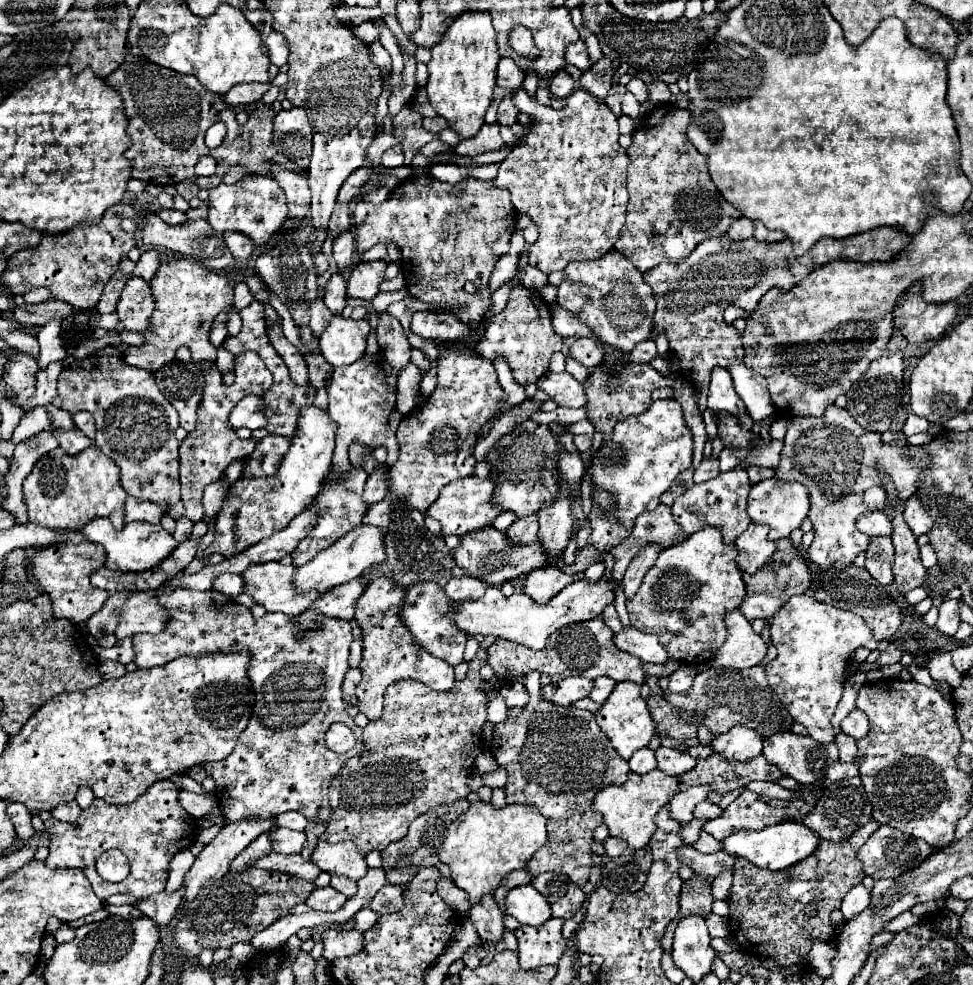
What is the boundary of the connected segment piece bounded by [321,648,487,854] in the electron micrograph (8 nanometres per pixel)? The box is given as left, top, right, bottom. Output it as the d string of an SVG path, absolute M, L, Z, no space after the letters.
M479 648L477 656L469 662L469 670L463 682L455 682L455 686L447 692L437 692L415 680L399 680L385 690L385 706L379 720L369 722L363 728L363 746L365 752L349 758L339 770L339 774L331 780L329 786L329 802L331 802L331 818L327 830L321 834L321 840L355 842L361 854L371 850L385 850L391 842L401 840L407 834L407 826L417 816L439 804L451 804L459 798L465 798L469 790L469 774L475 764L475 758L483 750L483 724L487 720L487 698L481 688L483 678L479 674L481 666L487 664L487 650Z

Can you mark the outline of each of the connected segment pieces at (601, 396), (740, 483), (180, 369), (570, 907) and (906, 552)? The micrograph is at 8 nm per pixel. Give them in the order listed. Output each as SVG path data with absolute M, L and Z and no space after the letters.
M623 364L617 372L605 372L601 368L595 368L589 376L585 390L587 390L587 406L591 414L591 422L597 430L601 430L603 438L609 440L613 434L613 426L617 420L629 416L629 414L641 414L651 406L651 392L657 388L671 386L673 378L659 374L651 364Z
M735 466L727 472L721 472L717 478L707 480L703 484L695 484L687 492L683 492L679 498L675 498L671 506L671 514L675 516L675 522L681 526L685 538L689 538L697 530L703 530L705 526L713 526L721 530L723 542L731 544L751 524L751 518L747 514L749 490L751 490L751 484L747 478L747 470L741 466Z
M171 360L155 372L155 380L167 400L175 406L181 426L187 432L195 430L197 408L203 398L203 372L193 362Z
M543 872L535 876L531 884L551 902L553 916L563 918L563 920L571 918L587 900L587 894L563 874Z
M903 504L893 506L893 510L895 510L895 516L891 520L891 524L893 524L891 540L895 546L893 574L895 574L897 590L905 594L923 584L927 570L923 568L923 564L919 560L919 546L915 542L915 536L903 518Z

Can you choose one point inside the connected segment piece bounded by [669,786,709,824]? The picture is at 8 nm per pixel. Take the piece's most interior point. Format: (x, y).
(682, 804)

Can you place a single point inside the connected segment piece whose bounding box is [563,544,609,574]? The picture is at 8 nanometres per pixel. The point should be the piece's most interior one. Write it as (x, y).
(586, 557)

